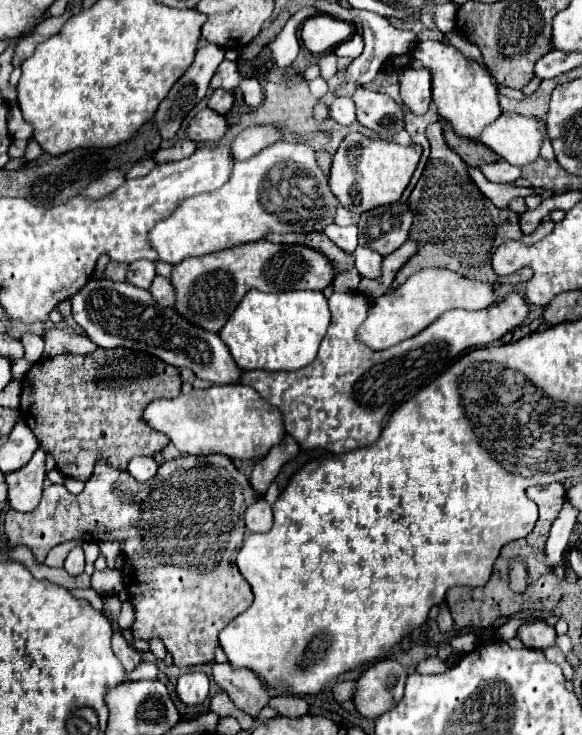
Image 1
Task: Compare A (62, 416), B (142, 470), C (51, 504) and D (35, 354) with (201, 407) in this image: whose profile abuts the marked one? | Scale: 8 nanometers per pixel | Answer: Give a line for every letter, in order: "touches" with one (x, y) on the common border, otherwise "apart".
A: touches (149, 425)
B: apart
C: touches (211, 454)
D: apart

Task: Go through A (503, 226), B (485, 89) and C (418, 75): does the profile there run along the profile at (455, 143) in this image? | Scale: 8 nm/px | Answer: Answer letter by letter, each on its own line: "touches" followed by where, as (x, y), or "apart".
A: touches (453, 150)
B: touches (464, 137)
C: apart

